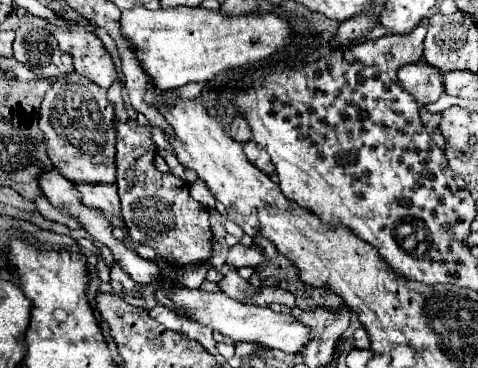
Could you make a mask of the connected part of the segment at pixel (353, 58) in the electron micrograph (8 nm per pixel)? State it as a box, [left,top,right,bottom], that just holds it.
[344,21,426,83]

